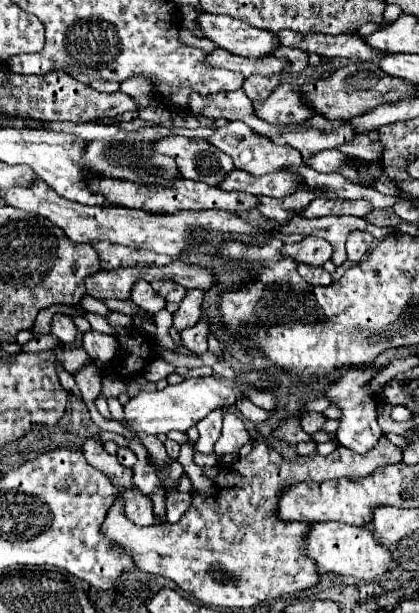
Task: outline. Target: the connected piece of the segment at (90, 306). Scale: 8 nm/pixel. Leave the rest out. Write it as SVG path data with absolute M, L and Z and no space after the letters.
M88 294L82 298L80 306L86 310L86 312L100 314L103 317L110 312L110 310L100 300L93 298Z

